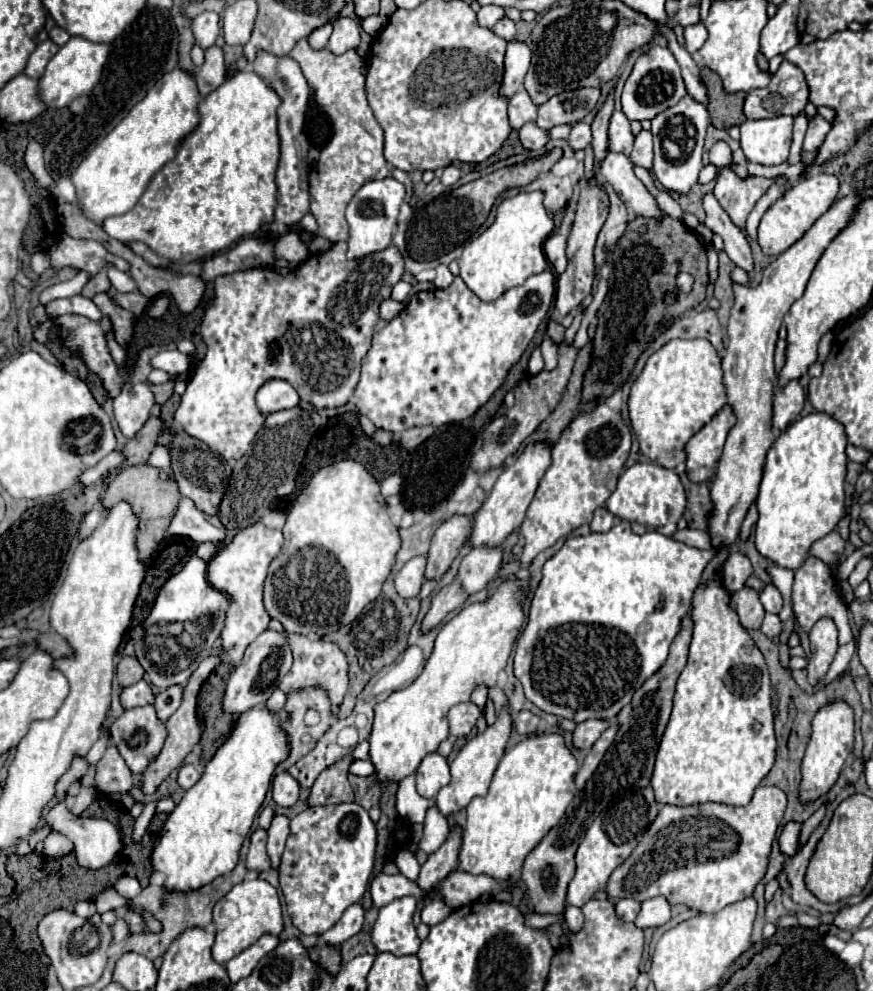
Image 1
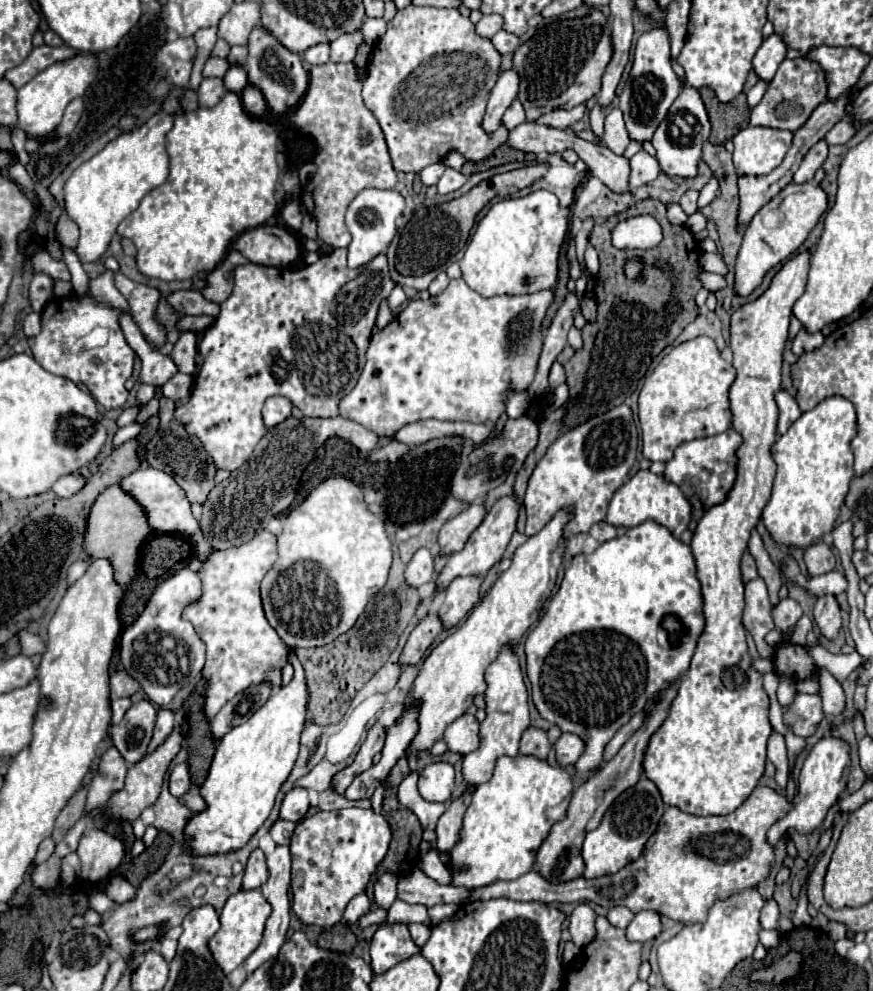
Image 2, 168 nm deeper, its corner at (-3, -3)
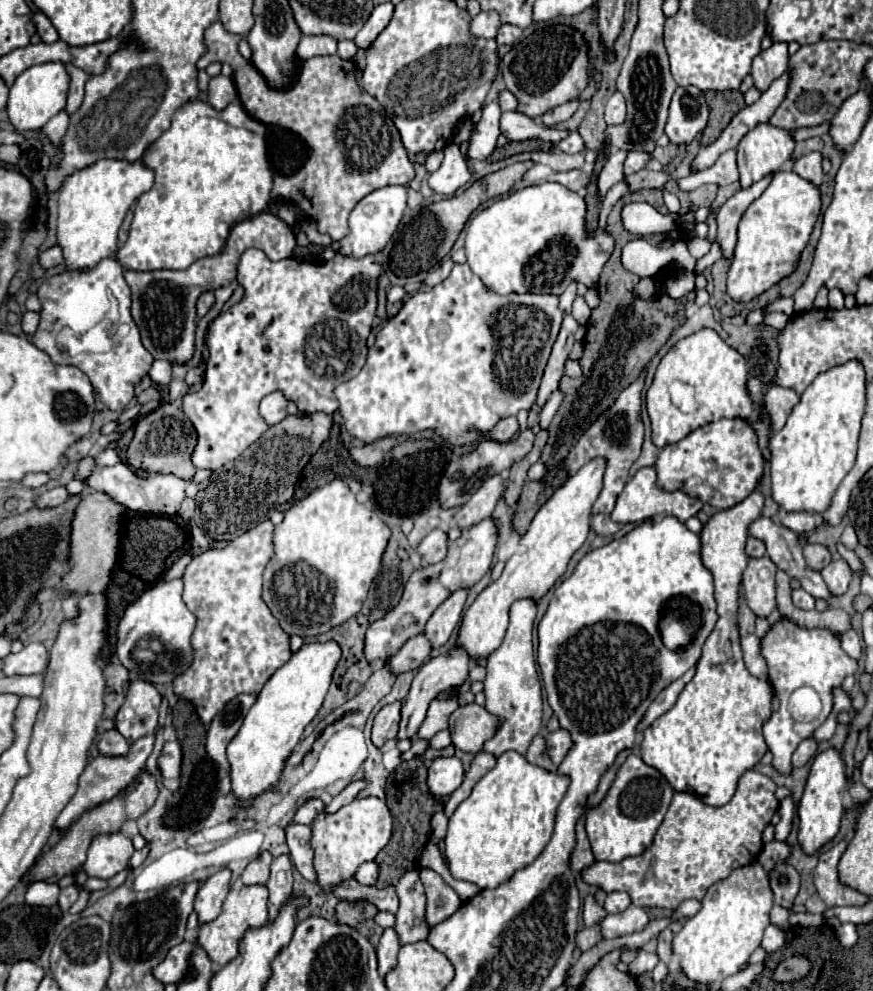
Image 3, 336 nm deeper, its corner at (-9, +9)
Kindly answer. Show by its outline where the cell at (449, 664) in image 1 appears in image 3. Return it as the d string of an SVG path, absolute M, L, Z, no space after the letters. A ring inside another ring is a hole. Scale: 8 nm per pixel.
M594 457L554 491L554 495L542 505L542 509L532 519L526 535L520 539L522 545L520 553L514 553L506 561L502 577L492 585L488 585L478 595L474 605L466 611L460 627L458 645L466 649L472 659L488 657L494 649L498 649L508 627L508 609L516 599L522 597L540 599L558 581L558 577L564 575L570 557L584 545L588 537L592 505L598 493L602 491L604 471L606 471L606 459Z

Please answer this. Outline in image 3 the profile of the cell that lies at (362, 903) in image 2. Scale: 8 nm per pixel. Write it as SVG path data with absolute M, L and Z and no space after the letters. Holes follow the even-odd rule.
M366 861L366 865L360 865L358 873L354 873L354 879L362 885L374 885L376 877L378 877L376 861Z

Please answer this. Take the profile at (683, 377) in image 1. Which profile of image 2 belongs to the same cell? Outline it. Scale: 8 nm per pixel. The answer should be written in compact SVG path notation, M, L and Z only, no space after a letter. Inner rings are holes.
M696 337L676 345L658 367L646 377L638 397L638 417L642 429L644 457L650 461L670 461L680 443L722 433L730 427L728 389L736 377L732 363L720 357L710 337Z

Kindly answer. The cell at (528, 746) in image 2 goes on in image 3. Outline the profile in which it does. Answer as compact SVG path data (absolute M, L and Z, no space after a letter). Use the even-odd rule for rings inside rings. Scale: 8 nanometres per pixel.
M536 735L530 743L530 749L526 753L526 761L530 761L532 765L538 765L550 773L554 773L558 767L550 761L550 757L546 755L546 743L544 743L544 737L542 735Z

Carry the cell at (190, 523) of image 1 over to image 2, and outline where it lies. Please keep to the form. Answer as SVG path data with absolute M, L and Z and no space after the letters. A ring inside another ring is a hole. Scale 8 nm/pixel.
M142 467L132 475L128 475L126 479L122 479L120 485L146 509L148 523L156 533L184 533L184 535L200 533L200 525L190 511L190 501L184 489L168 473L152 467Z

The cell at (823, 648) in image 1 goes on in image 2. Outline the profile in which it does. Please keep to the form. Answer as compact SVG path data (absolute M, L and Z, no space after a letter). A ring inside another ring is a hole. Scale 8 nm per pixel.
M822 595L816 599L814 605L814 621L820 629L820 635L828 641L834 641L842 629L842 617L840 607L834 595Z

